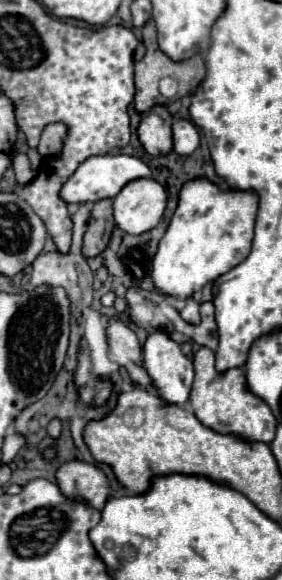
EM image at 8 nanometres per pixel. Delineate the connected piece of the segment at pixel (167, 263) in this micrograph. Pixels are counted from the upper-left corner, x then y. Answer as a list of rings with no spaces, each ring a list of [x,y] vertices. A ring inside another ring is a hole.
[[[208,178],[184,182],[178,194],[178,208],[168,224],[164,238],[152,262],[152,278],[160,292],[174,298],[188,298],[204,284],[240,264],[252,244],[252,226],[256,220],[256,194],[248,190],[228,190]]]

